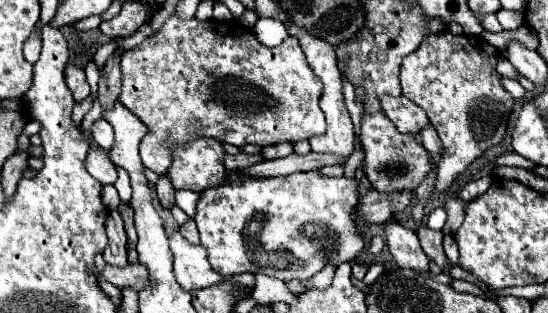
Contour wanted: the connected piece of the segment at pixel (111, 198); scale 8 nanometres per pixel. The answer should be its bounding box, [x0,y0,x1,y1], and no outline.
[102,186,120,210]

